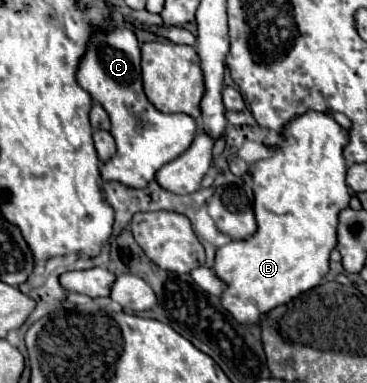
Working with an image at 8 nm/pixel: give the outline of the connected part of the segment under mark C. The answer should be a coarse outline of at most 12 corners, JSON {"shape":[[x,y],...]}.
{"shape":[[100,28],[76,82],[110,116],[102,180],[144,188],[198,124],[142,92],[132,28]]}

